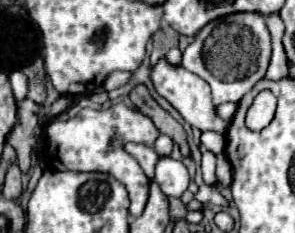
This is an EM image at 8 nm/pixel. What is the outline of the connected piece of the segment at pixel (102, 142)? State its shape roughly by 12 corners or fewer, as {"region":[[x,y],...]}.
{"region":[[122,103],[82,109],[46,127],[52,167],[114,175],[130,215],[150,181],[126,143],[154,147],[160,131]]}

